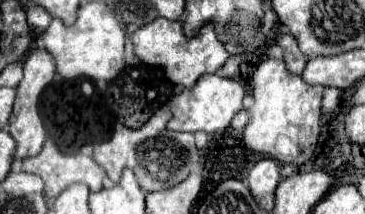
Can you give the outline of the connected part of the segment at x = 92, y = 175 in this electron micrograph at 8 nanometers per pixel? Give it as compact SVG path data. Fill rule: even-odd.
M51 138L45 140L43 150L33 158L23 158L23 170L39 174L45 180L47 198L57 198L63 188L73 182L87 184L93 192L103 188L105 170L85 154L61 154Z

